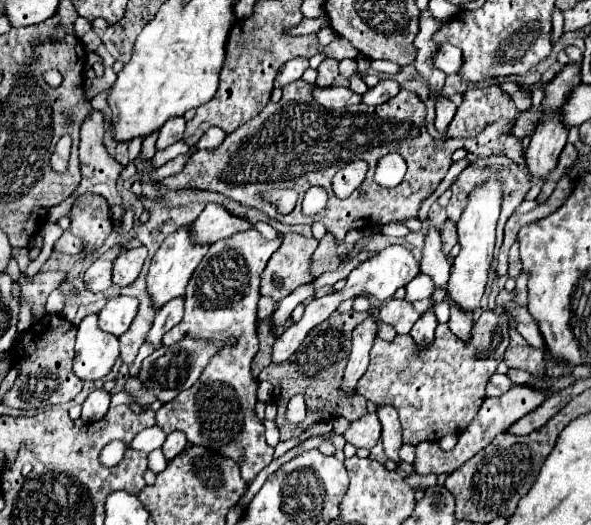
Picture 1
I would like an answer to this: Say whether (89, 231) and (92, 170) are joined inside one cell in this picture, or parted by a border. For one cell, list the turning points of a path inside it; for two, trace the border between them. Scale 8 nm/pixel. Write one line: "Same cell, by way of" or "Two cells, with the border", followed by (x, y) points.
Two cells, with the border (68, 216), (75, 198), (90, 192), (105, 198), (106, 203), (109, 205), (110, 219), (115, 226)

